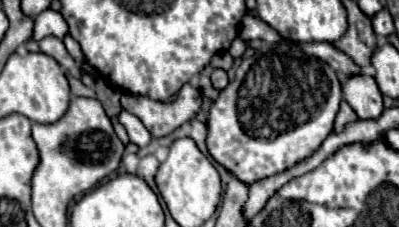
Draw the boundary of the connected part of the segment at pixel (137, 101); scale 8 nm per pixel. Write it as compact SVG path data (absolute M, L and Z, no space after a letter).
M186 84L172 102L156 102L134 94L122 96L122 108L138 116L154 138L168 136L178 126L192 120L200 112L200 106L202 106L200 90L192 88L190 84Z

